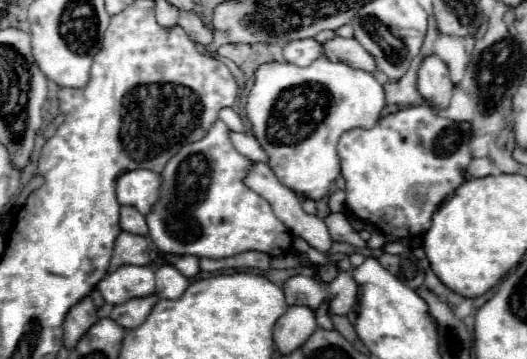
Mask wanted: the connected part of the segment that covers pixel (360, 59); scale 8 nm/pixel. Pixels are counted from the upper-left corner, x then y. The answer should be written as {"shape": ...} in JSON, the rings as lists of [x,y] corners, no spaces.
{"shape":[[[344,37],[328,39],[322,43],[322,55],[330,61],[346,63],[354,69],[376,73],[376,63],[372,55],[368,55],[368,51],[356,39],[344,39]]]}

